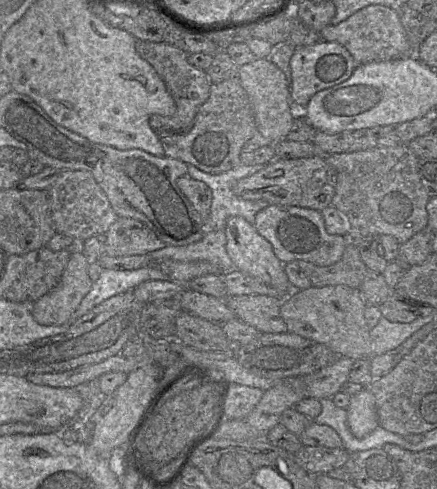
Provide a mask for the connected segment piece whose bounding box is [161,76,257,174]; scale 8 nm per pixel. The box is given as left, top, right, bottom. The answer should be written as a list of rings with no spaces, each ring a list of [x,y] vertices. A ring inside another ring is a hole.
[[[239,77],[212,83],[210,96],[199,107],[194,125],[185,134],[161,138],[164,156],[192,164],[198,169],[220,174],[240,165],[240,153],[244,144],[257,131],[253,108]]]

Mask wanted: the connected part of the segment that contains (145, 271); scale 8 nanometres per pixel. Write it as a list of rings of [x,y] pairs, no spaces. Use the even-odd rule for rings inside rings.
[[[156,265],[134,270],[103,269],[98,280],[92,283],[91,290],[74,312],[73,318],[80,318],[110,297],[133,290],[150,280],[169,279]]]

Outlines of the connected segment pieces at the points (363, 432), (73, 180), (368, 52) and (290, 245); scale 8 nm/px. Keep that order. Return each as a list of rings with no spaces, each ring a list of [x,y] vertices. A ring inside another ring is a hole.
[[[364,387],[351,396],[347,408],[347,425],[358,439],[367,436],[379,426],[375,397],[369,387]]]
[[[61,171],[55,183],[48,189],[52,221],[56,233],[86,240],[97,234],[104,234],[117,220],[105,192],[88,171]]]
[[[382,5],[367,6],[338,25],[326,26],[320,34],[321,40],[337,42],[344,46],[358,65],[415,56],[398,12]]]
[[[268,205],[256,214],[254,227],[272,245],[282,263],[304,260],[318,266],[330,266],[341,259],[350,241],[346,236],[329,234],[321,211],[310,208]]]

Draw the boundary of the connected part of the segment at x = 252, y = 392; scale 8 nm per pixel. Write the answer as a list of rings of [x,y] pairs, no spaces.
[[[229,384],[224,405],[224,418],[245,420],[256,407],[264,391],[258,388],[239,384]]]

